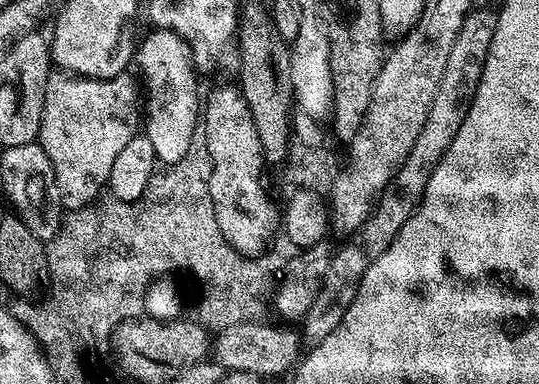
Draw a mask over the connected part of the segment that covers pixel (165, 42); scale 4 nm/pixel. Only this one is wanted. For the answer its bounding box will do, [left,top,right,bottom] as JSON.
[136,28,200,166]

